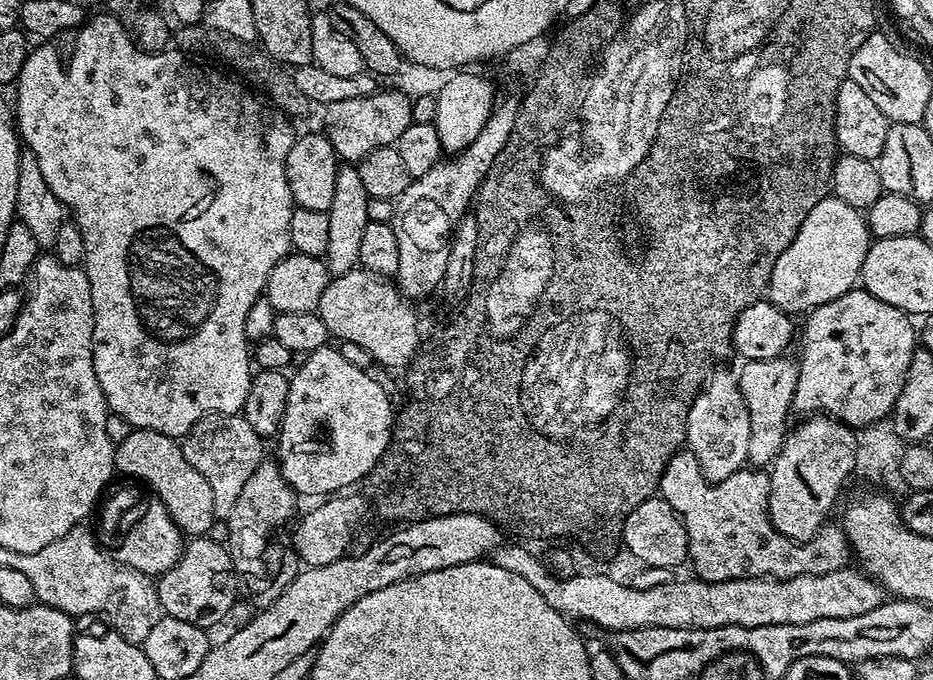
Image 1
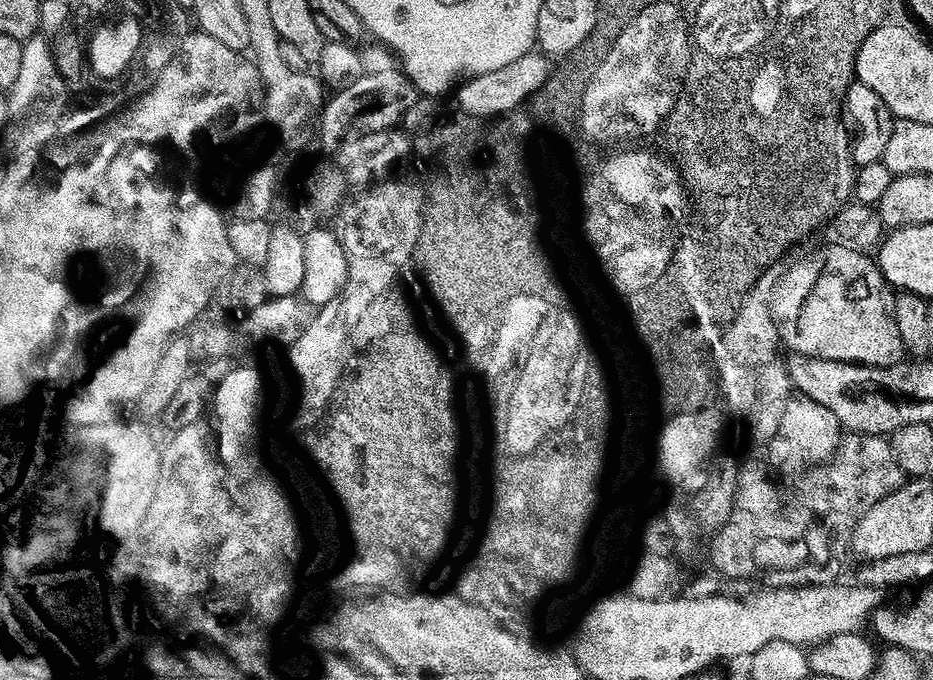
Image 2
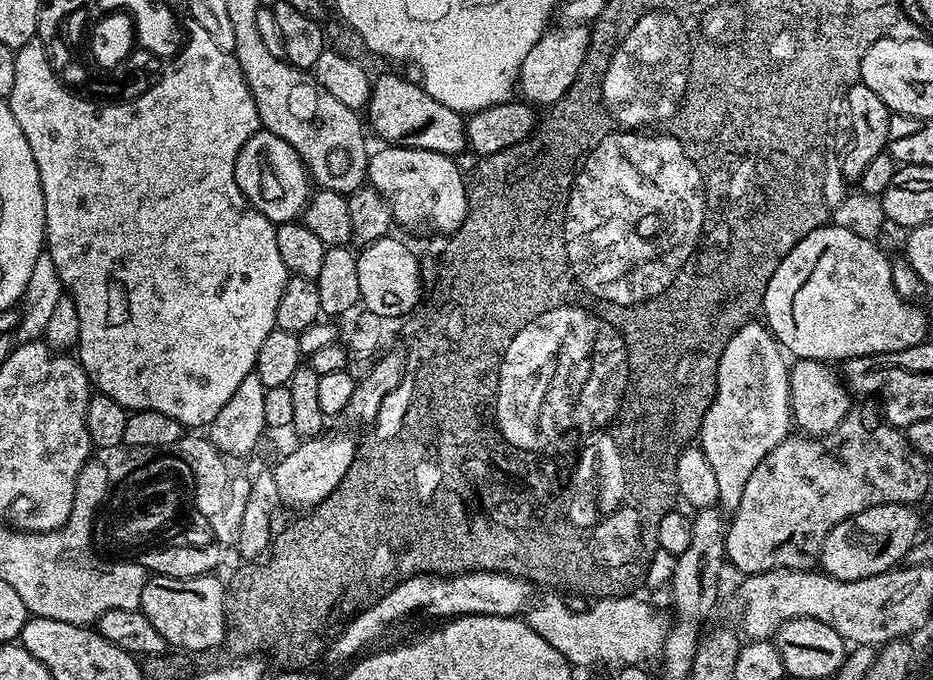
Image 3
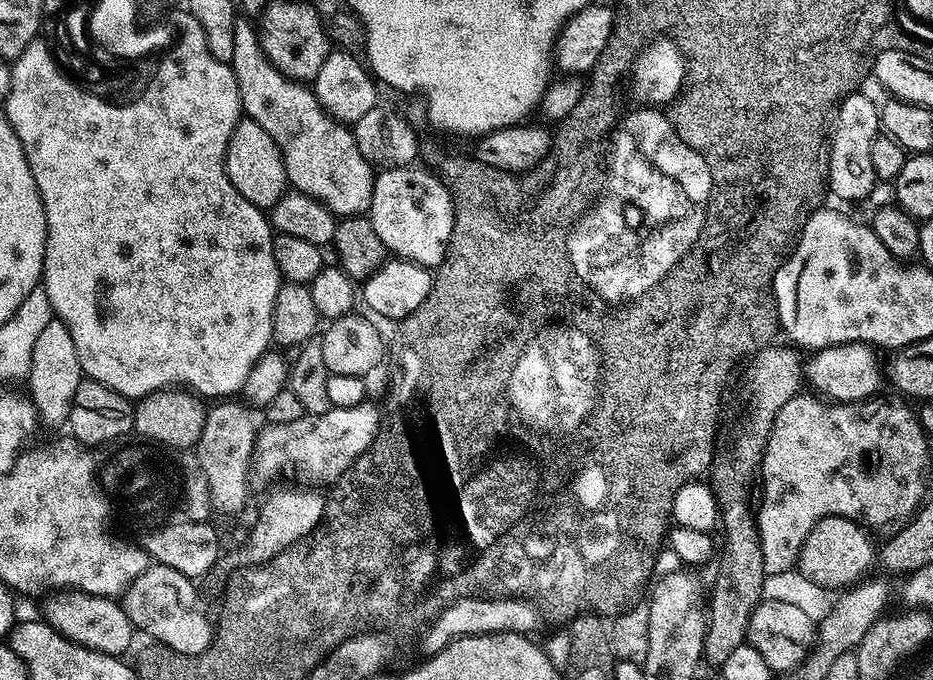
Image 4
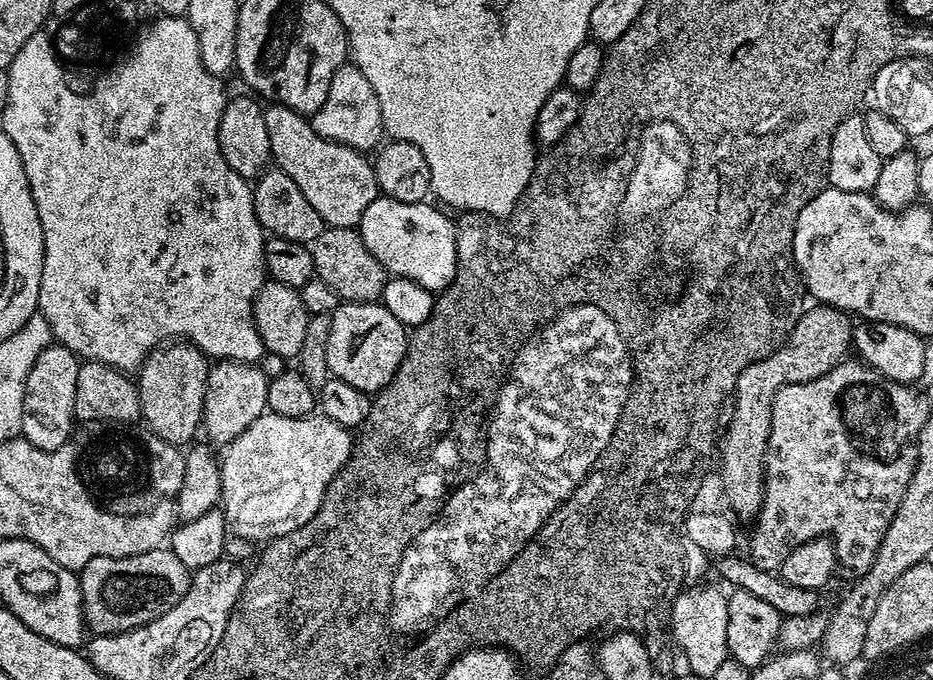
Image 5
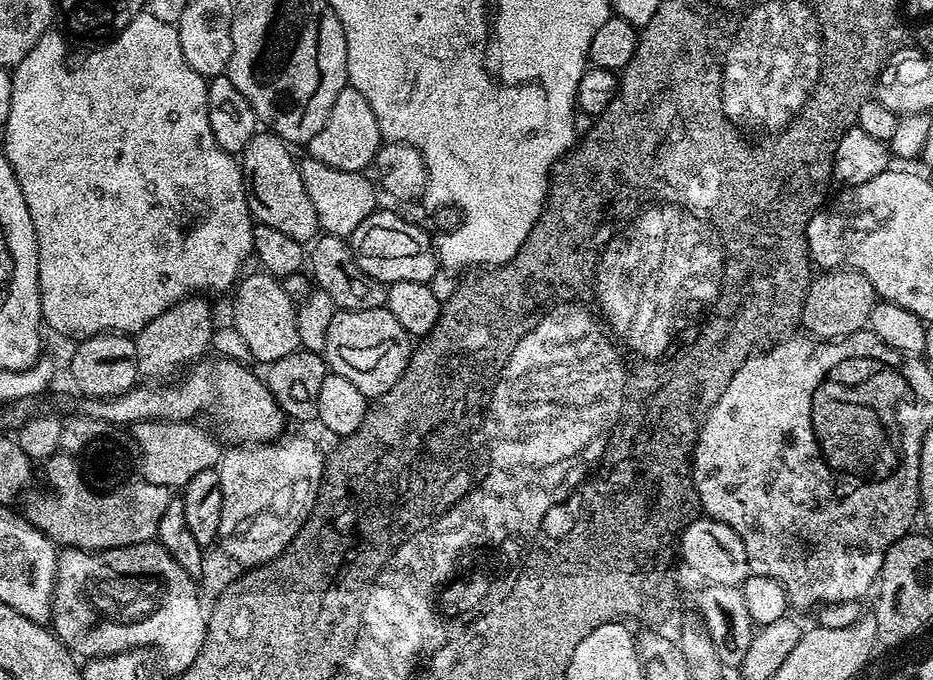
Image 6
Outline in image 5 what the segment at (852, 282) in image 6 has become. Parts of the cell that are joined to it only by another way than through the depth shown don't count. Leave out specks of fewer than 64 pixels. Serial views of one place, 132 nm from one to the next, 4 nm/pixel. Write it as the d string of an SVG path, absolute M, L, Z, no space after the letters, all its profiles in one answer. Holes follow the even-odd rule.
M812 307L800 315L782 347L766 358L755 360L738 374L736 390L731 393L732 417L718 440L718 464L720 460L720 488L728 503L727 511L737 521L755 521L764 501L764 458L772 425L772 403L778 390L788 384L805 384L826 374L841 364L852 348L853 317L837 308Z

